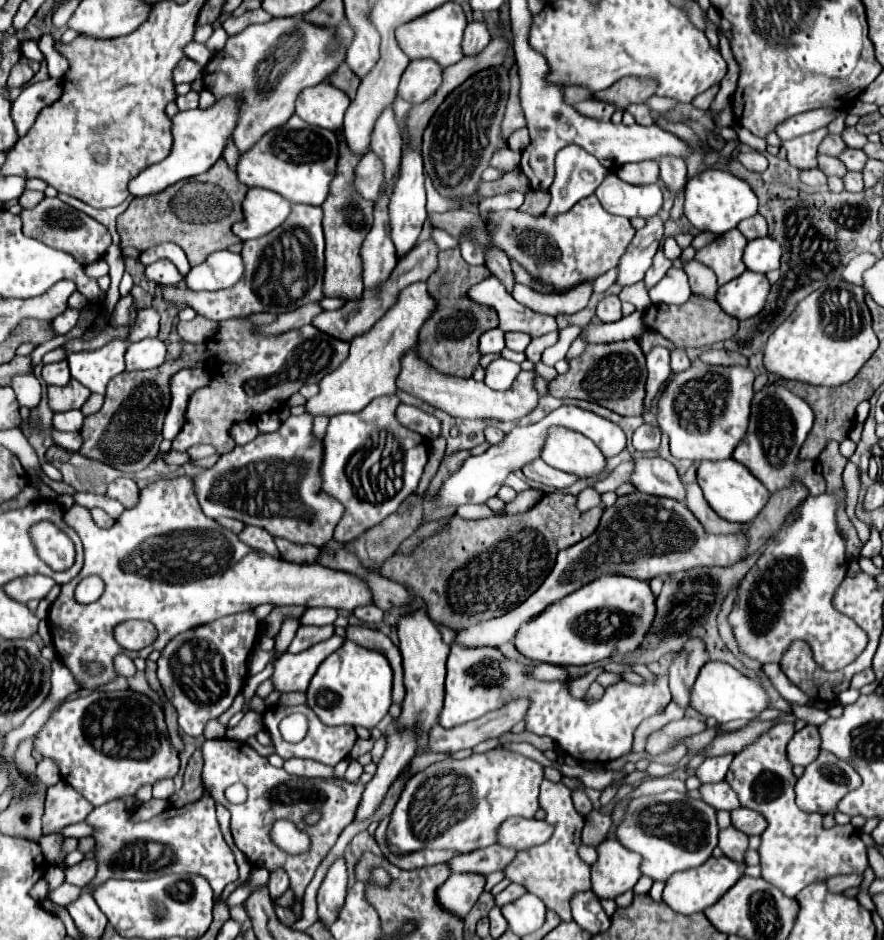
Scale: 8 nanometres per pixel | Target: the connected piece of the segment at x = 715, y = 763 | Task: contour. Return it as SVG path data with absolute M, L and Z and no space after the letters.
M724 755L724 759L706 759L696 769L696 777L700 779L700 783L718 783L726 777L730 761L732 761L732 755Z

